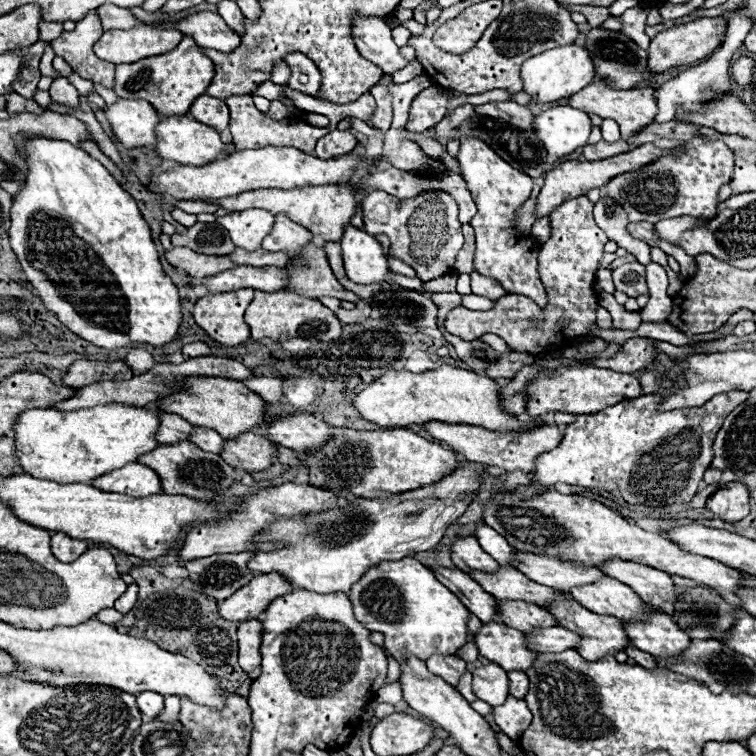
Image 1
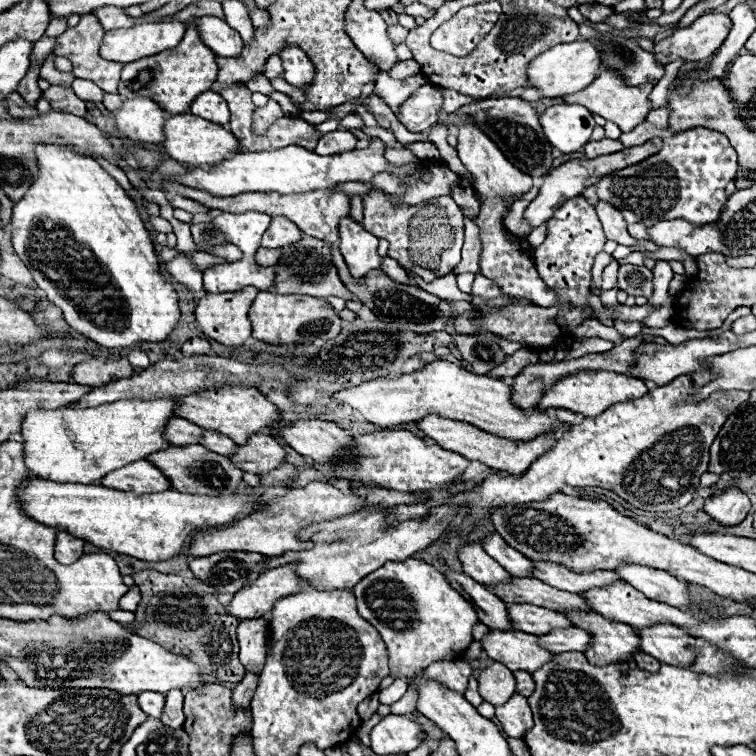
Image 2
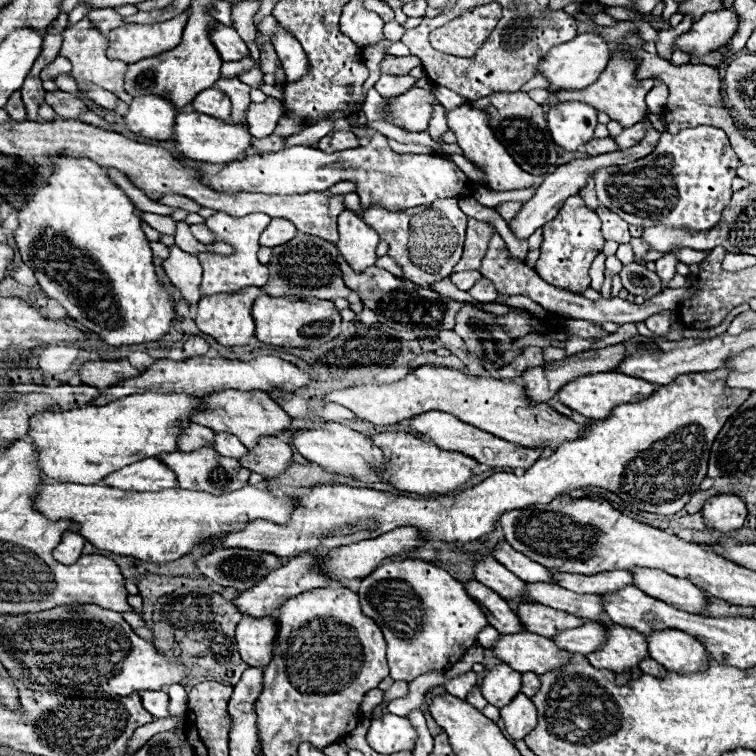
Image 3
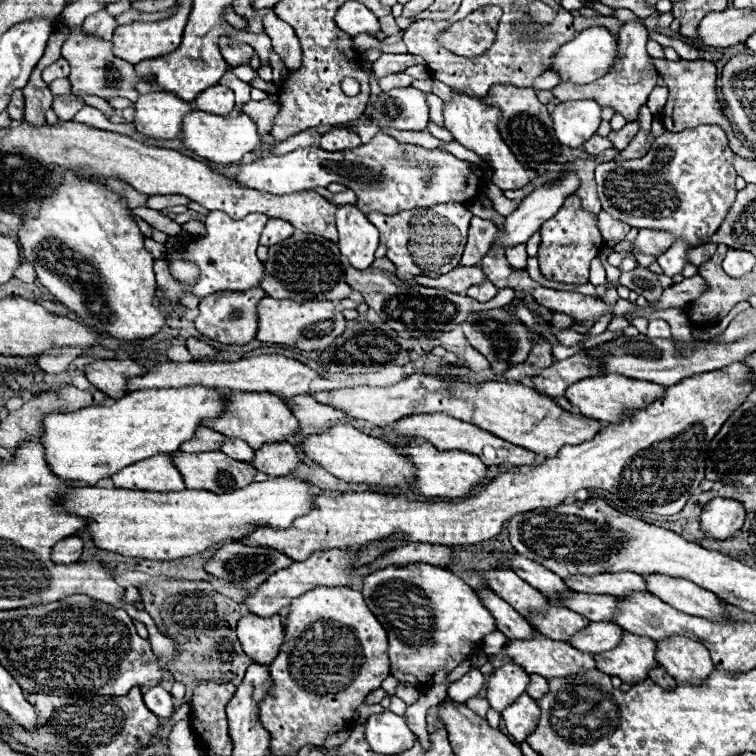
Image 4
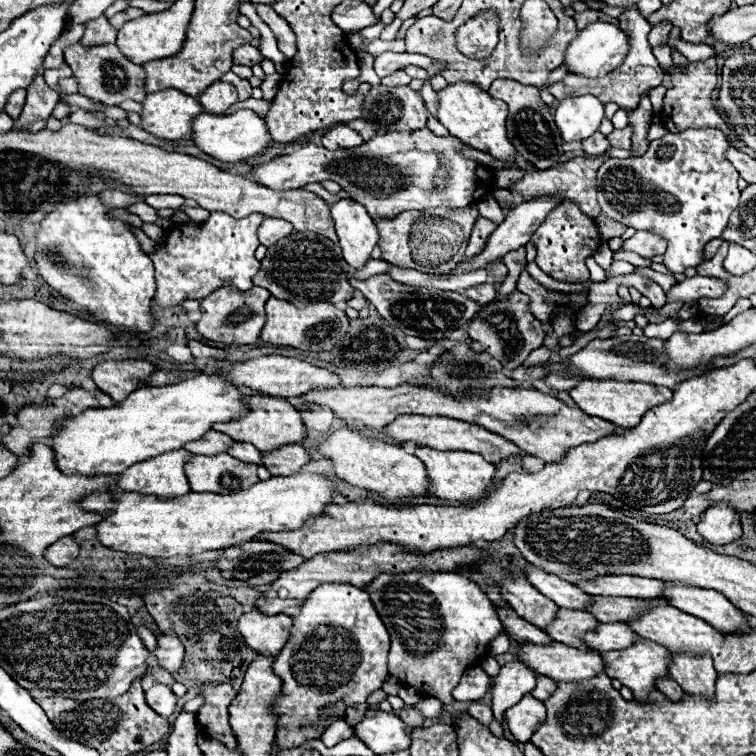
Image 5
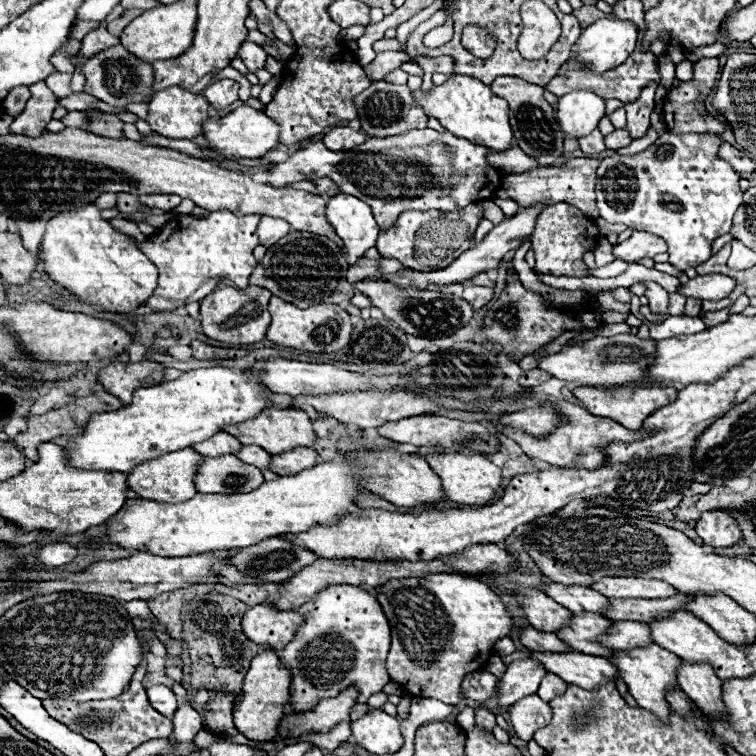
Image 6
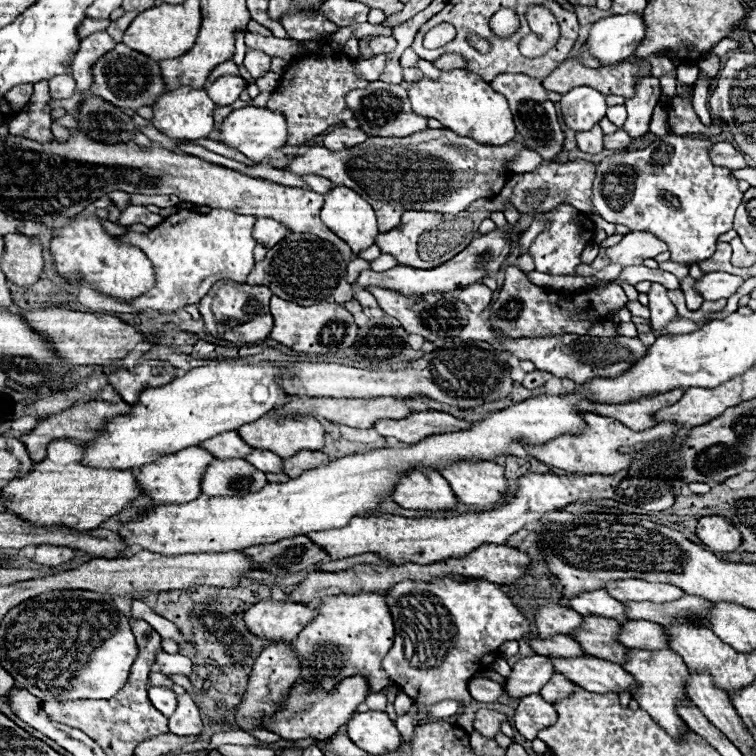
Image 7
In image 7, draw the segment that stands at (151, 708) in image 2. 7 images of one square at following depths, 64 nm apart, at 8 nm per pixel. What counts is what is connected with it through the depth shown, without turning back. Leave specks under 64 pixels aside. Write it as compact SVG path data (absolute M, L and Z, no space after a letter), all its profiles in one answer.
M152 686L148 690L152 704L156 706L156 710L160 710L164 716L172 716L176 710L176 694L170 688L164 686Z

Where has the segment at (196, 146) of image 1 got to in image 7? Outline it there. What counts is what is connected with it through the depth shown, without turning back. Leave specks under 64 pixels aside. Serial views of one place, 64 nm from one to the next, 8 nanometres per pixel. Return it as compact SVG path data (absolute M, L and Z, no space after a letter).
M246 106L240 110L234 110L222 124L220 134L216 138L218 142L224 142L232 148L236 148L238 152L242 152L246 158L254 160L254 162L262 162L268 160L272 152L280 150L282 146L286 146L288 140L288 122L286 116L282 112L274 112L268 108L258 108L258 106Z

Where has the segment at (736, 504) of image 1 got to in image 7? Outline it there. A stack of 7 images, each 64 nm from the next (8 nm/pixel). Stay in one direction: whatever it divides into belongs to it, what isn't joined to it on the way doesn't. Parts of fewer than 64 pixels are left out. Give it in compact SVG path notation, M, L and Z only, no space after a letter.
M718 516L700 518L696 534L702 540L702 544L708 546L716 554L734 552L742 542L736 526L732 526L730 522L726 522L724 518L718 518Z

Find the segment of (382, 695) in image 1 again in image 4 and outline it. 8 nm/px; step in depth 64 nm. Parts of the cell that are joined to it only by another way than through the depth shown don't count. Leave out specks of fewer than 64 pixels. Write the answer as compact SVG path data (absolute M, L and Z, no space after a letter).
M400 682L398 688L396 688L396 696L402 698L406 704L412 704L412 702L418 700L420 690L416 690L412 684L404 684L404 682Z

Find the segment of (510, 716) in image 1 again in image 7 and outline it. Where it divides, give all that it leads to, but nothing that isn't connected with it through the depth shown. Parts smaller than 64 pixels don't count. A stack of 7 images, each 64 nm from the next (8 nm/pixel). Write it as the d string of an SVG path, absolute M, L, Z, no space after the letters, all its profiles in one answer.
M540 694L524 696L514 714L514 728L526 738L534 740L536 734L548 726L556 724L556 708L554 704L540 698Z

